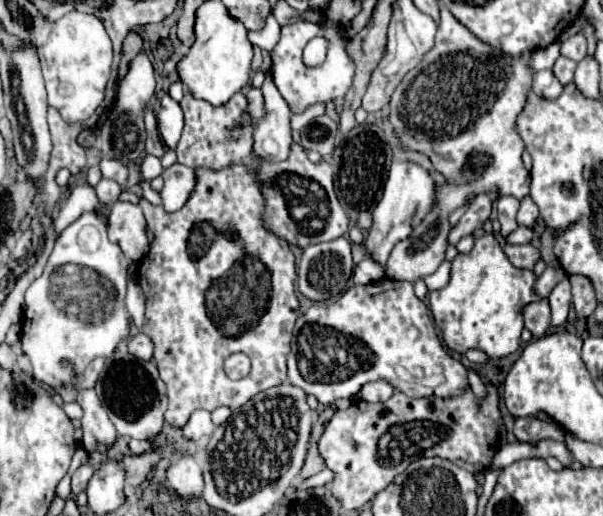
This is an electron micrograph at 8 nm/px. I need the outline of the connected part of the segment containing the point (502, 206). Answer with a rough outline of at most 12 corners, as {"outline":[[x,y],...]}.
{"outline":[[497,199],[497,213],[503,237],[517,229],[519,201]]}

